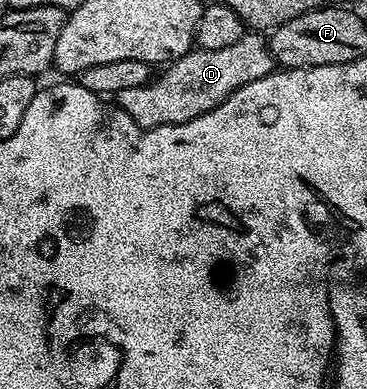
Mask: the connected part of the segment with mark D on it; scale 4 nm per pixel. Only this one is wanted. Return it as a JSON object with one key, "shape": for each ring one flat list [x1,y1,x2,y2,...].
{"shape":[[255,30,244,31,233,46,225,46,221,50,205,50,196,47,190,52,186,52,180,60,173,60,162,69,160,74,152,75,151,80,145,86,133,86,129,90,121,90,117,93,117,103,133,122,140,124,142,128,156,128,166,124,180,124,189,122,225,102,241,86,249,86,249,82,257,82,257,78,265,78,271,72,276,71,277,63,270,50,268,37]]}

